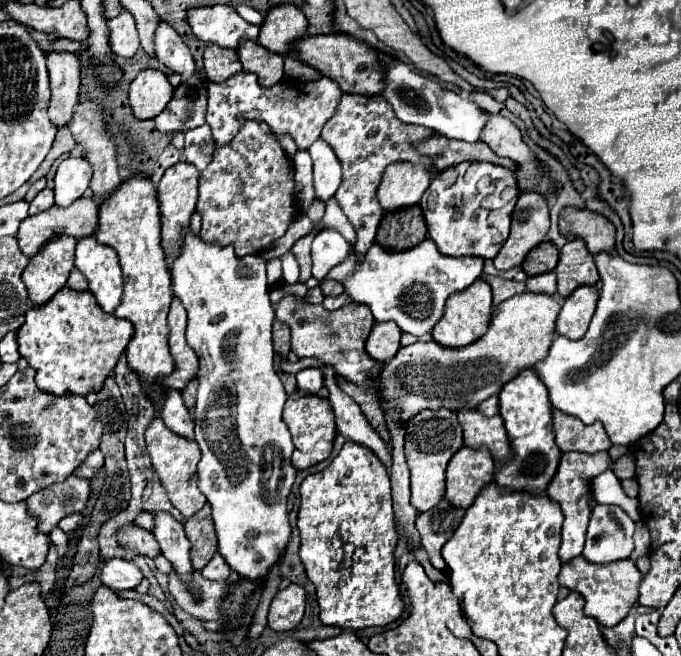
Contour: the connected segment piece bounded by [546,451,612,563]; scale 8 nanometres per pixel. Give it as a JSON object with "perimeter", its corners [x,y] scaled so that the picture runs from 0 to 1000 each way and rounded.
{"perimeter":[[[893,688],[884,691],[828,691],[822,700],[822,712],[811,730],[811,736],[805,739],[805,758],[811,764],[816,764],[828,782],[828,800],[825,800],[825,831],[822,831],[822,852],[825,858],[849,849],[855,843],[858,834],[858,819],[860,819],[860,803],[863,803],[863,791],[866,791],[866,773],[863,773],[863,758],[860,758],[860,745],[863,745],[863,730],[881,724],[884,718],[896,715],[899,700],[893,694]]]}

